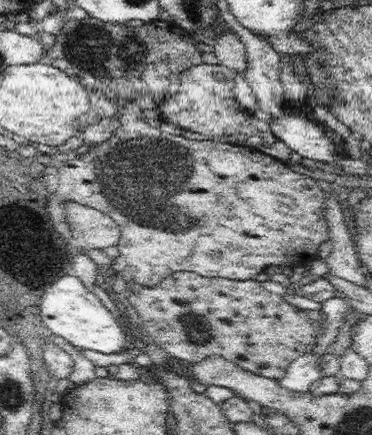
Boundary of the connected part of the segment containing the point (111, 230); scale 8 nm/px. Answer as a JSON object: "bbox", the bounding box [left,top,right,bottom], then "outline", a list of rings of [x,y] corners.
{"bbox":[66,202,120,251],"outline":[[[66,202],[66,221],[70,225],[74,243],[81,245],[84,251],[117,246],[120,240],[120,227],[116,221],[110,215],[89,206]]]}

